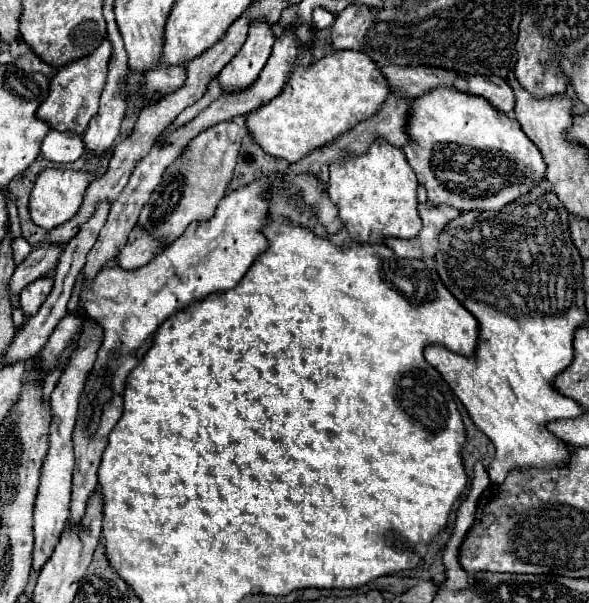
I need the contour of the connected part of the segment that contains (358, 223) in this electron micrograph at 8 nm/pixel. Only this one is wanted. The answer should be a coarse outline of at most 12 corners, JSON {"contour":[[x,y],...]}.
{"contour":[[377,140],[329,168],[355,242],[421,230],[417,176]]}

